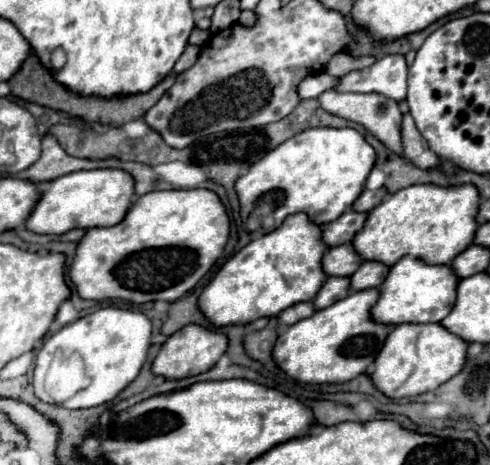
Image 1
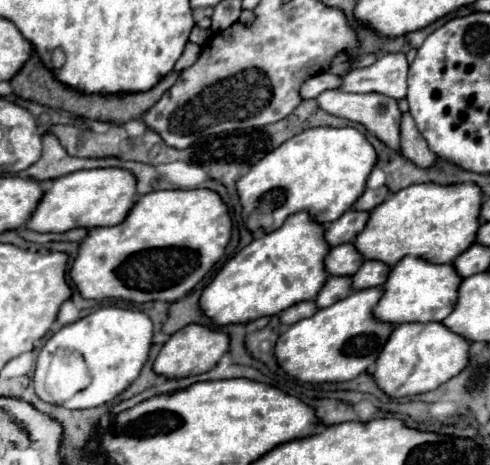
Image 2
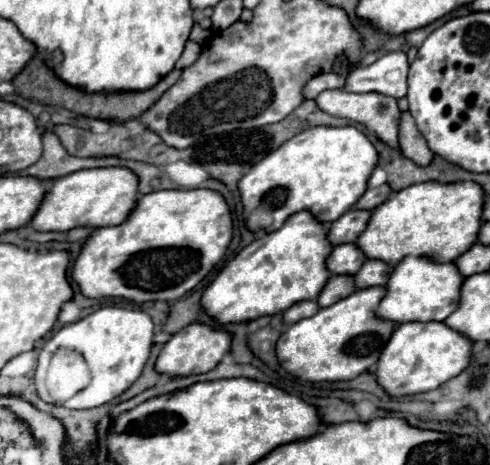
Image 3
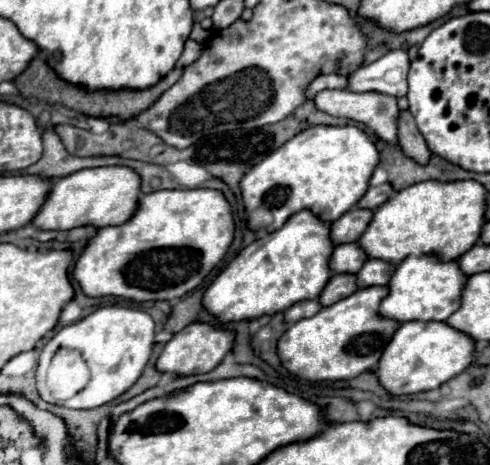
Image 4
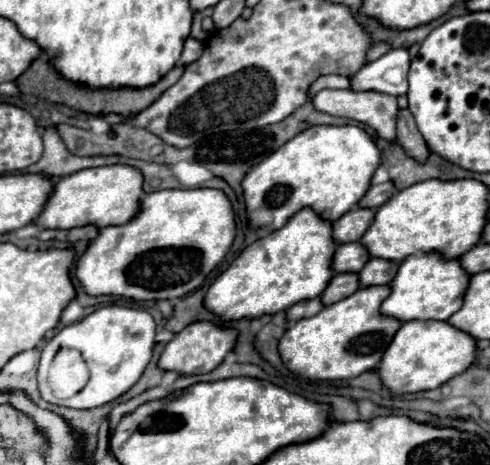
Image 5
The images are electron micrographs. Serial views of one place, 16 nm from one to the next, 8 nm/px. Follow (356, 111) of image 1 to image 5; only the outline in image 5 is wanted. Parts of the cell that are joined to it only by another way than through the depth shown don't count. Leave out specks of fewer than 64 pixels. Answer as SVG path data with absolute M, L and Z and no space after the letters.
M324 88L324 90L316 92L310 98L310 102L318 112L342 116L342 118L350 118L350 120L368 124L384 140L394 142L394 138L396 138L396 116L398 116L396 96L388 96L388 94L382 94L382 92L354 92L354 90L328 90L328 88Z

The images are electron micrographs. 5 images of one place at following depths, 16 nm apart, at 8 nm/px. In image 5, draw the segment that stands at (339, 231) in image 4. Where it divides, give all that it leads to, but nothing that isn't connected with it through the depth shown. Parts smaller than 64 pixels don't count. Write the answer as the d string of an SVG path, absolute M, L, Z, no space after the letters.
M360 206L352 208L350 212L346 212L342 218L334 222L334 240L338 244L360 240L364 232L370 228L370 224L374 222L374 214L376 210L372 208L360 208Z

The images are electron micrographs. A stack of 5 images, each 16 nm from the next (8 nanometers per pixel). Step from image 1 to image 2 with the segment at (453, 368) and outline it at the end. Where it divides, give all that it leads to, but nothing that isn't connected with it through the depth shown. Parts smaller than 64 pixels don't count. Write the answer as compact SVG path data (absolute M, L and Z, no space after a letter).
M410 322L398 324L388 338L388 344L380 352L374 368L376 384L390 396L414 396L422 392L436 390L440 384L448 382L460 374L470 360L470 342L464 336L448 330L442 322Z

